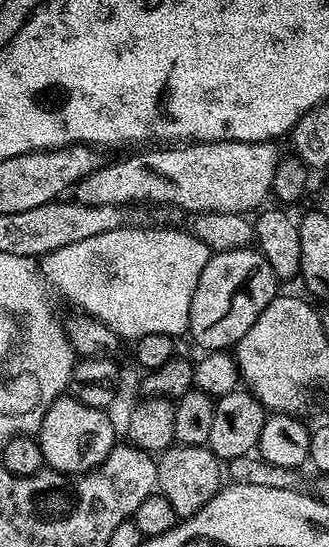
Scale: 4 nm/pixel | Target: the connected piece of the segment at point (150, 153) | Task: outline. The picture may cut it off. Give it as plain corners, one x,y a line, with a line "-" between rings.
195,142
177,144
172,148
145,148
142,154
133,154
130,158
121,158
118,162
103,164
98,170
78,180
71,190
76,202
83,205
129,205
164,204
170,208
189,210
193,214
233,213
248,215
248,210
256,211
266,205
265,197
271,194
273,177
277,163
281,161
282,151
277,151
278,143
271,142

